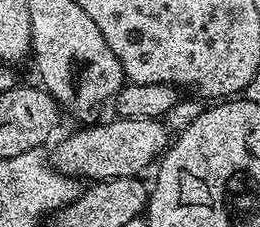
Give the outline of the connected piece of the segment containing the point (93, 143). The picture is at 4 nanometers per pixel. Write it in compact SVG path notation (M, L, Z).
M117 117L111 120L111 123L94 121L89 125L79 126L82 127L79 131L74 131L67 139L60 140L58 148L54 155L52 154L53 166L63 175L79 181L138 177L150 162L153 164L165 152L168 146L168 130L163 120L136 121Z

